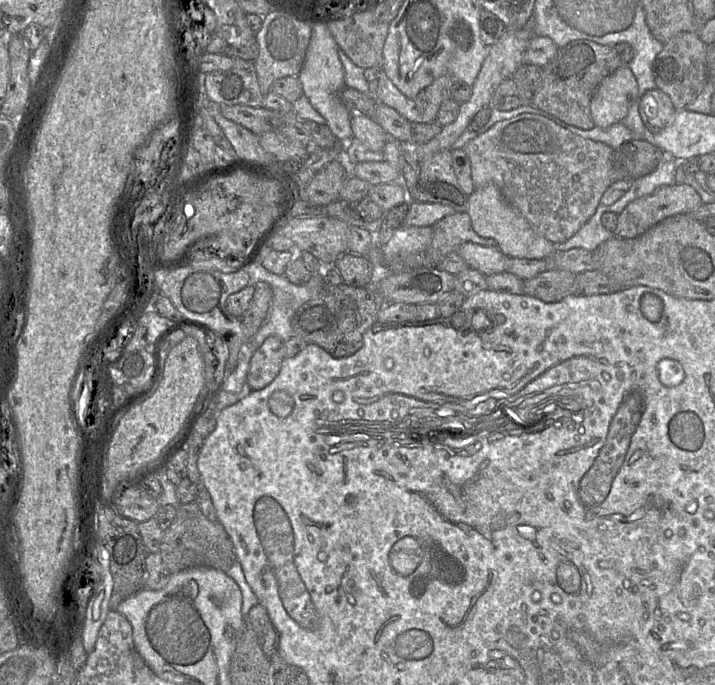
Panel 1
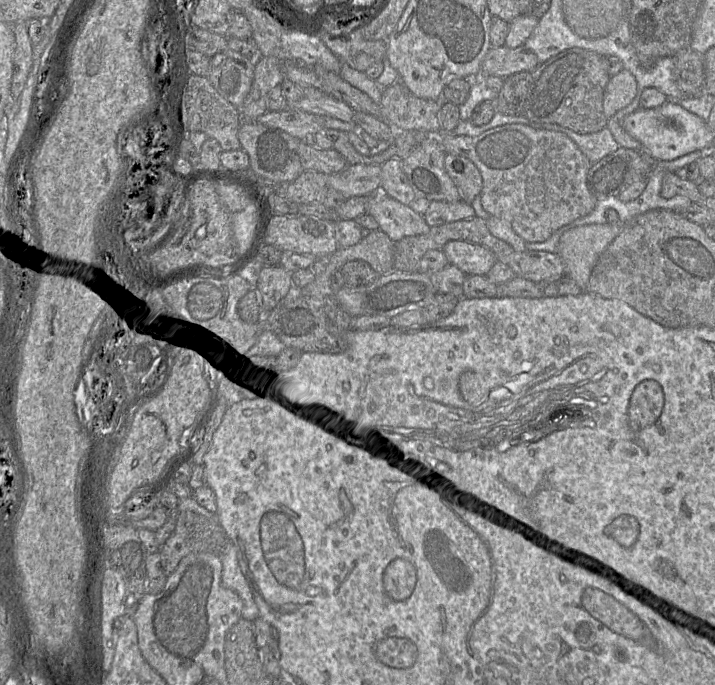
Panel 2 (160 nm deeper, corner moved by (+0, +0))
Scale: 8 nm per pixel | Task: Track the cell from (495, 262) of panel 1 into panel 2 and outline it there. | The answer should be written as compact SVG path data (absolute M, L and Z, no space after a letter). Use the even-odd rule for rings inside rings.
M450 241L442 251L449 264L456 266L466 275L487 275L495 262L496 255L488 248L465 241Z

